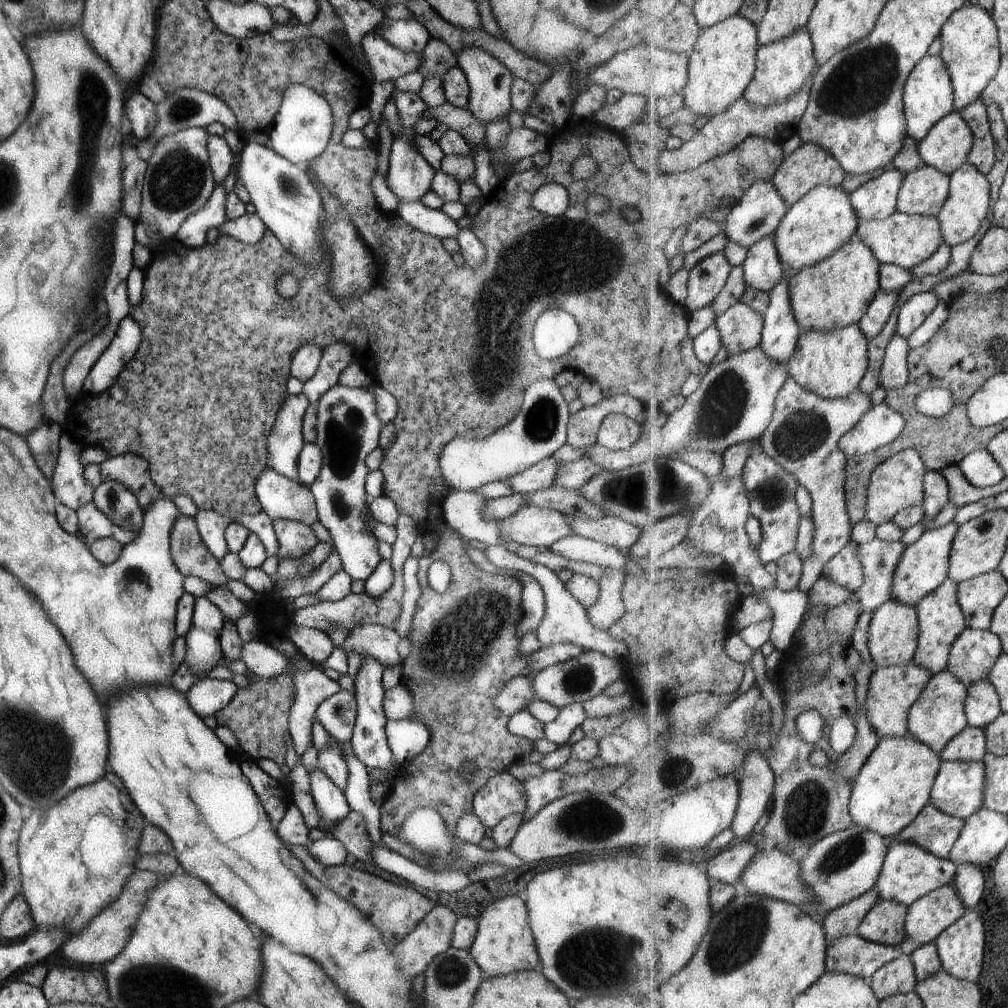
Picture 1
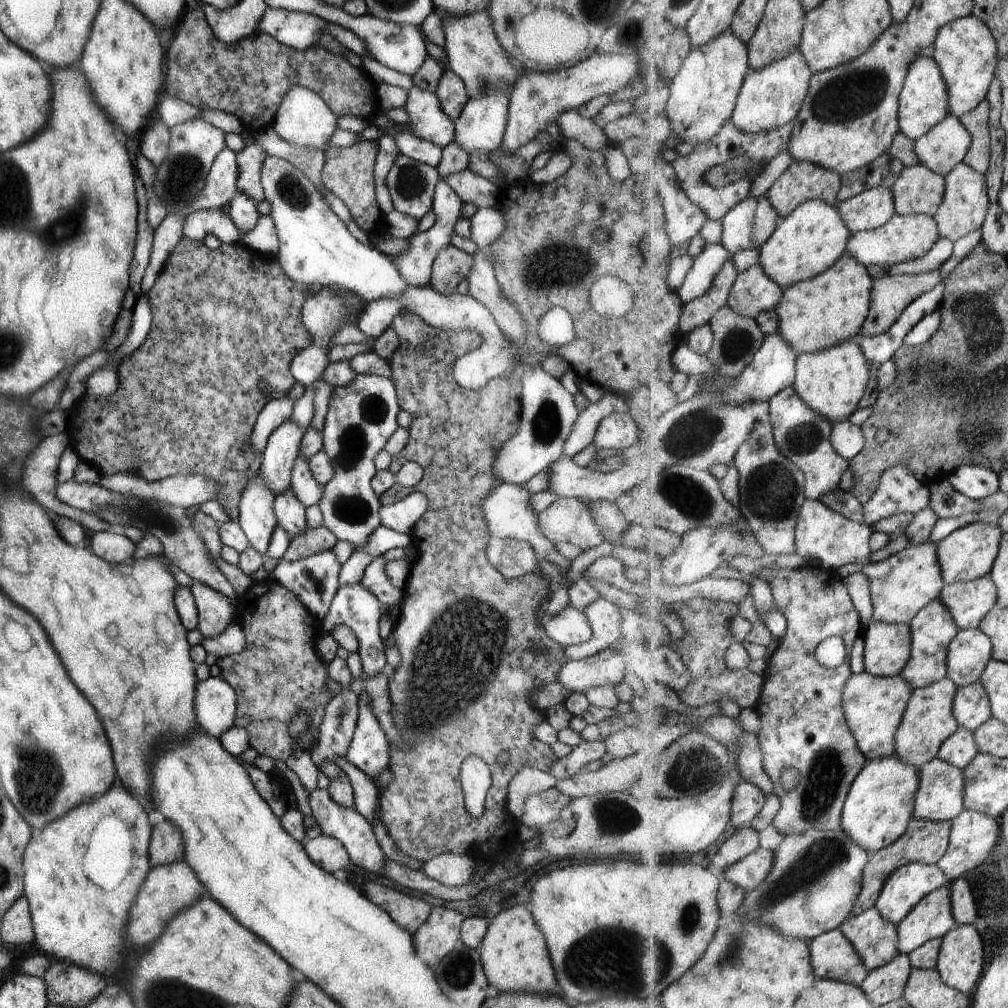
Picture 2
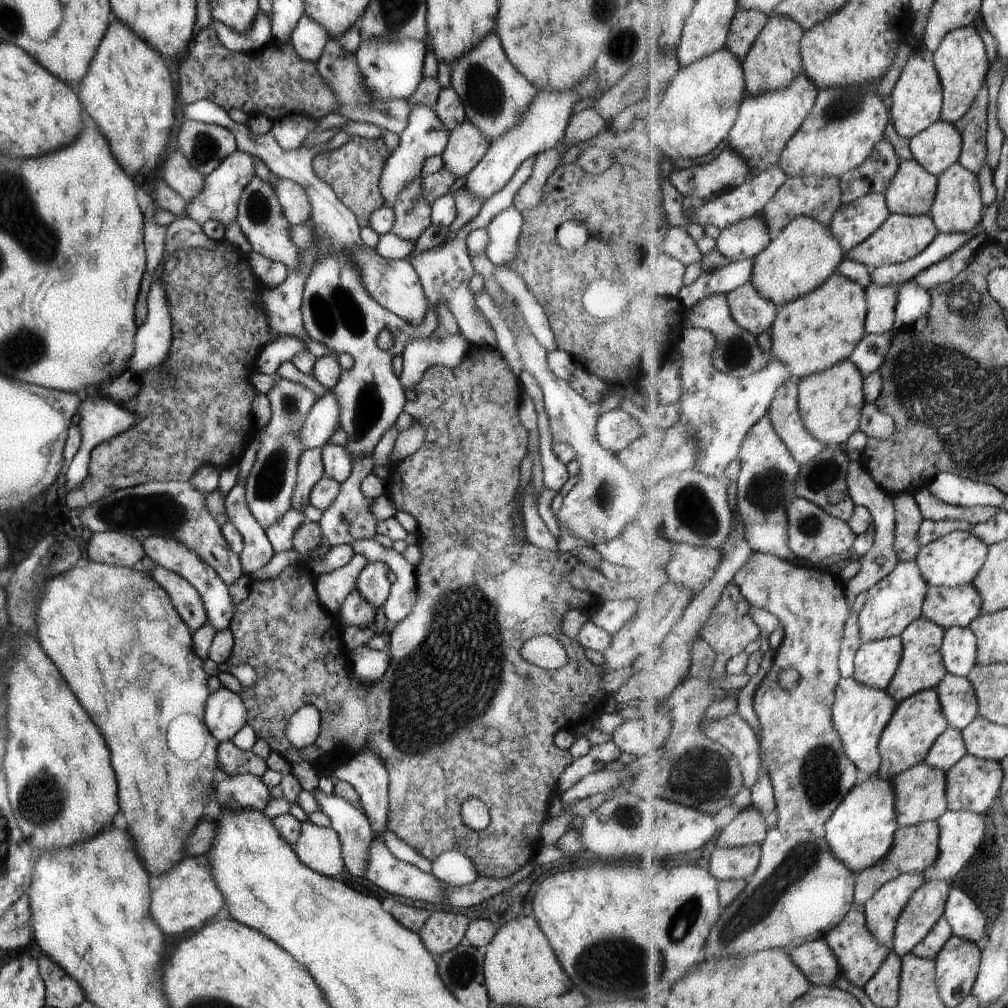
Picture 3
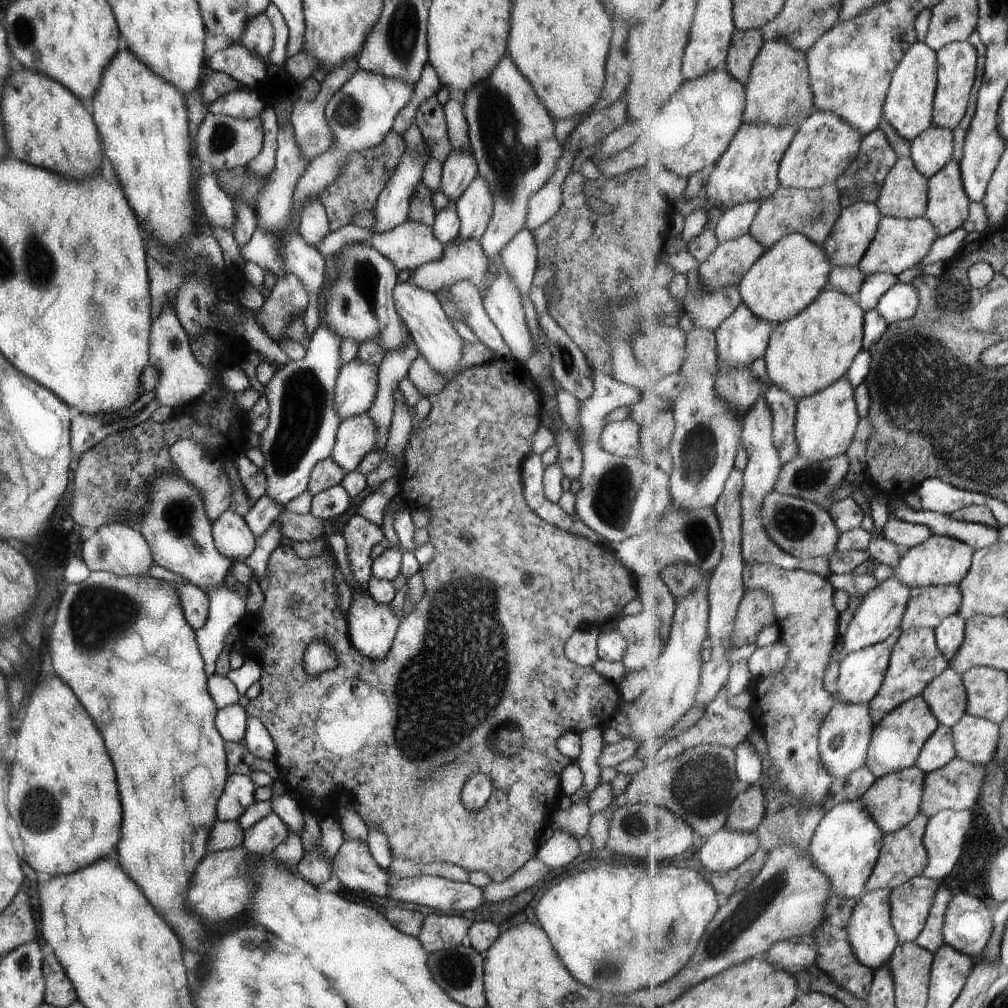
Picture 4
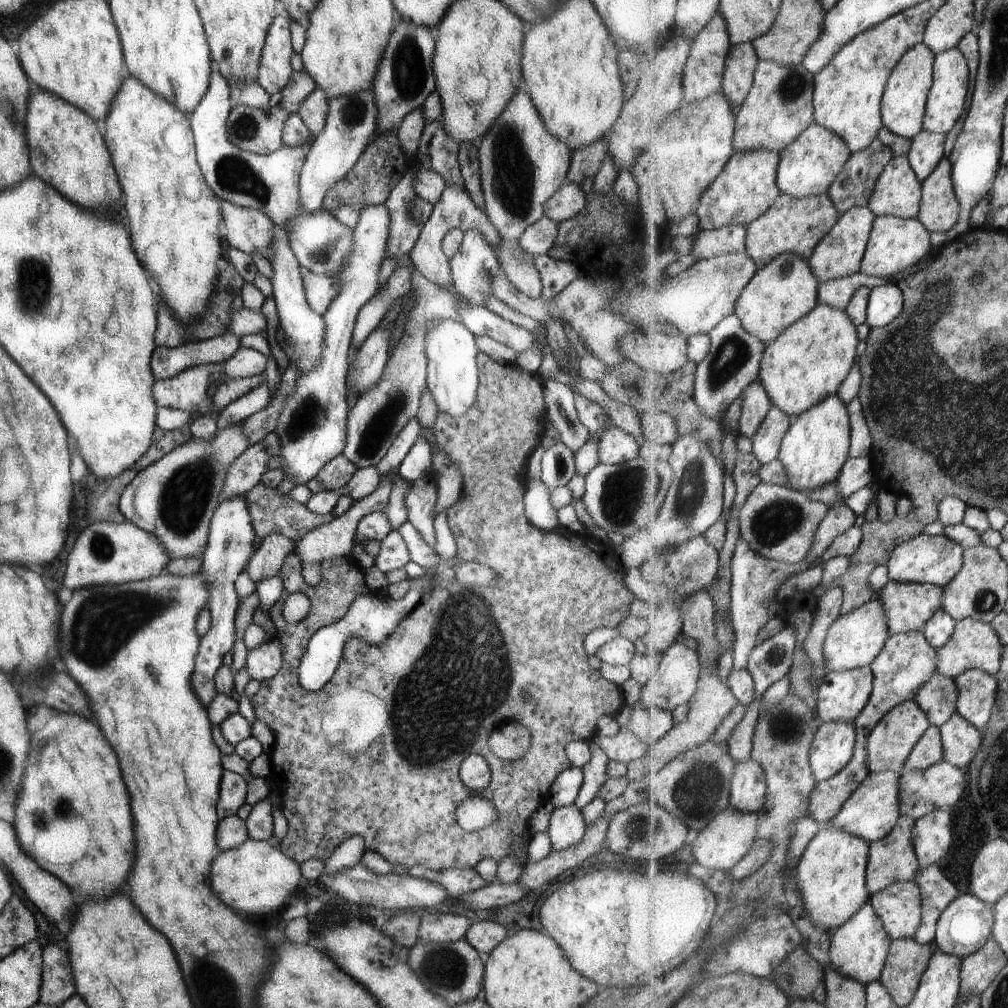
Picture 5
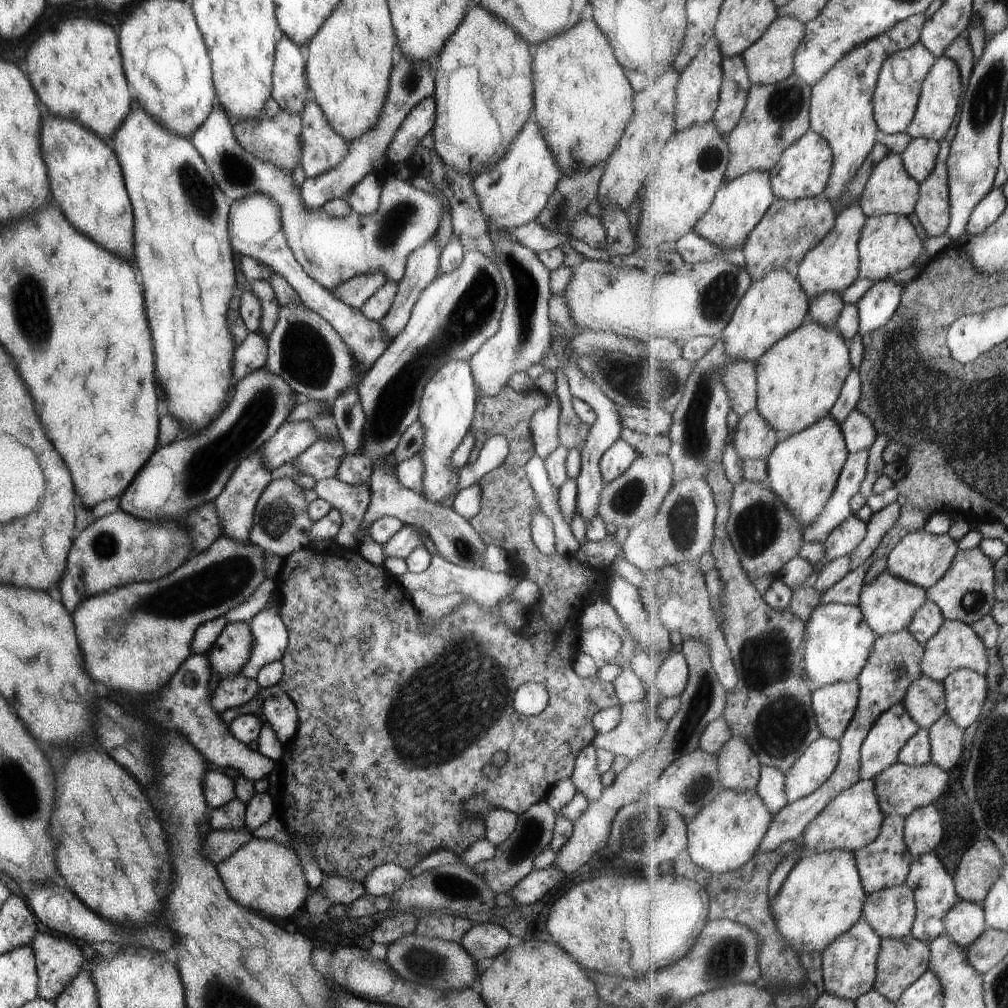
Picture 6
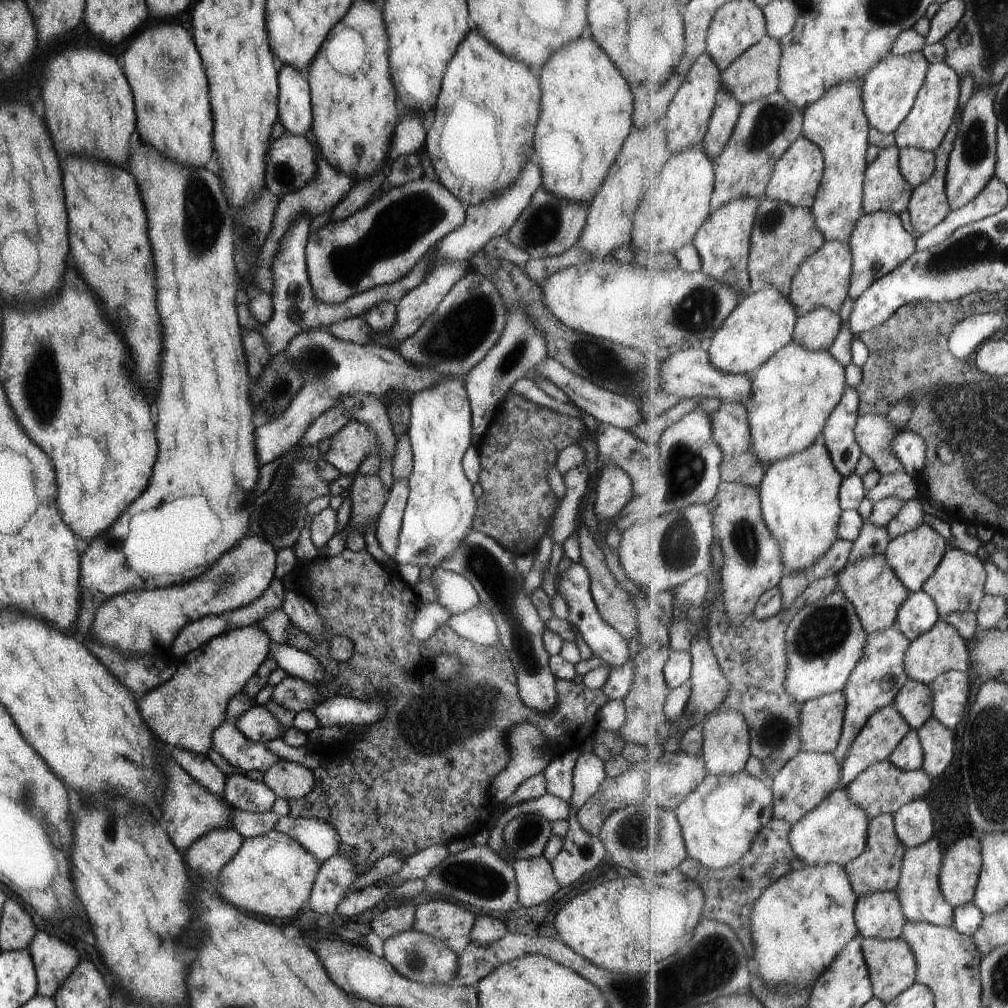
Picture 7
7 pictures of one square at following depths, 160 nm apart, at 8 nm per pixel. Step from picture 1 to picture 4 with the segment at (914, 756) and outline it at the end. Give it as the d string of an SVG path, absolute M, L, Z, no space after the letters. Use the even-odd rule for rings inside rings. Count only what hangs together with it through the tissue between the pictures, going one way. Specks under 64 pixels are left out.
M863 800L830 806L825 818L817 827L808 850L816 862L816 867L832 879L833 897L859 900L865 894L866 884L873 874L876 862L880 858L881 847L884 846L884 838L884 832L876 823L873 814L868 812L867 805L864 804Z

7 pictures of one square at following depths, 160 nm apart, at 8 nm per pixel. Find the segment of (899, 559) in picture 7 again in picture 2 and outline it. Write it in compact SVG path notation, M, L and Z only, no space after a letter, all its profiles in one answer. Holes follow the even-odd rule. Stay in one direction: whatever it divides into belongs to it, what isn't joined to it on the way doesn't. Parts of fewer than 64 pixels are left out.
M975 523L952 532L947 538L936 544L936 555L939 557L946 584L966 583L987 576L1000 554L1000 542L1003 538L1004 530L999 524Z

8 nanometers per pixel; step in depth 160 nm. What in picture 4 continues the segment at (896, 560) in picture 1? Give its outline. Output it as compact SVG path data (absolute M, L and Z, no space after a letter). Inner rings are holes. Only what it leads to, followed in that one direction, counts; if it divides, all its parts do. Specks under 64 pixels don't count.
M775 490L766 496L760 515L769 536L785 552L799 560L829 557L836 551L841 532L829 511L816 502L793 495L784 495Z

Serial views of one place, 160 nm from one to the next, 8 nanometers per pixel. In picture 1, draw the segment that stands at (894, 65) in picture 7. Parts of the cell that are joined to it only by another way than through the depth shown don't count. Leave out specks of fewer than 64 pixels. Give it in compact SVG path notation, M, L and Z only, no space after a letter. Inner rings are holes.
M926 56L909 75L905 85L904 113L908 118L908 134L921 142L928 132L955 111L955 92L952 85L952 76L945 61L939 57Z

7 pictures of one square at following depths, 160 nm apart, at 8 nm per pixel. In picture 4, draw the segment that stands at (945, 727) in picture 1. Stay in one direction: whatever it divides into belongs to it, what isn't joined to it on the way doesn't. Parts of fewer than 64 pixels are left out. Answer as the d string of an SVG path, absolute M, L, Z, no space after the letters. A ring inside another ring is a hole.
M923 695L904 702L875 726L868 750L869 770L877 779L882 779L888 774L915 767L924 744L940 726Z

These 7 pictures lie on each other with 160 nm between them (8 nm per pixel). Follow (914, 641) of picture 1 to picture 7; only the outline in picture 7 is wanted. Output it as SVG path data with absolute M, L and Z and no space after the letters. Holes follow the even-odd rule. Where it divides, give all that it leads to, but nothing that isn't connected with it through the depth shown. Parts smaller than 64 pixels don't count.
M843 691L805 703L800 712L800 750L834 754L842 737L846 708Z

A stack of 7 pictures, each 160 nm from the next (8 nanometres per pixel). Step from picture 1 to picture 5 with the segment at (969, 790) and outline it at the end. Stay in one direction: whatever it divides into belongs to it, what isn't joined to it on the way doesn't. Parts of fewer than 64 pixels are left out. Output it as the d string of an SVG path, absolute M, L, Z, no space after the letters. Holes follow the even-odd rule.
M887 771L884 773L871 773L864 780L844 804L839 815L834 816L829 823L837 829L844 829L854 837L862 838L873 844L883 840L899 823L900 816L900 774Z

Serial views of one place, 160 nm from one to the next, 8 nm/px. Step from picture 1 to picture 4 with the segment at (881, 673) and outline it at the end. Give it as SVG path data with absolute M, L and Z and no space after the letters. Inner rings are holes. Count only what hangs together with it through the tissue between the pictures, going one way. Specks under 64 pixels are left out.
M836 659L831 660L828 670L824 674L825 688L833 693L833 698L837 700L831 712L823 720L823 726L820 730L820 755L824 767L828 773L836 778L852 775L853 772L859 771L868 764L868 750L872 742L872 734L877 720L871 714L871 704L845 703L840 700L837 687L840 676L840 662Z

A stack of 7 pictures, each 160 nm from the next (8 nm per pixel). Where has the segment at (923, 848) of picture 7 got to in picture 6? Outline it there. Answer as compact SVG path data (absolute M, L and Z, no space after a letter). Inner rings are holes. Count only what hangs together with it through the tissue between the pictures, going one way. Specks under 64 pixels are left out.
M935 851L926 852L912 862L911 872L906 883L913 889L916 896L917 914L916 922L912 928L912 935L929 944L946 934L946 918L949 911L960 901L955 890L953 876L945 870Z

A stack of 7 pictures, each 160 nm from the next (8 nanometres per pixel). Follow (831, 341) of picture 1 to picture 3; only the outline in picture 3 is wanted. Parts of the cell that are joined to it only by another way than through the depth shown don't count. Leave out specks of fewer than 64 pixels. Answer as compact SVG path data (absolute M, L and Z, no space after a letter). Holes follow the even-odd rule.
M845 360L823 372L797 380L800 410L805 426L817 440L829 445L844 444L859 430L861 410L865 406L865 377L853 360Z

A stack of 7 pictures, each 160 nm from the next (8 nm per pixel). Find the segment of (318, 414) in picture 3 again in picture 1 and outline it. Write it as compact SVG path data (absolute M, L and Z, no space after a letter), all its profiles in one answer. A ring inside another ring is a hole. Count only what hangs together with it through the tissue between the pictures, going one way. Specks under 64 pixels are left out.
M267 465L254 482L262 511L273 519L287 519L309 525L316 520L316 504L308 486L277 474Z

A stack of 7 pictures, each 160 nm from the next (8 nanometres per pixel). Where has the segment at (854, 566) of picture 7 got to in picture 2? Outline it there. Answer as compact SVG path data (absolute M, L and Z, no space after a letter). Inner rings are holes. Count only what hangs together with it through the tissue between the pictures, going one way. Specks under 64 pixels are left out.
M987 575L966 583L946 585L940 601L952 613L960 629L979 629L980 622L996 608L997 587Z

